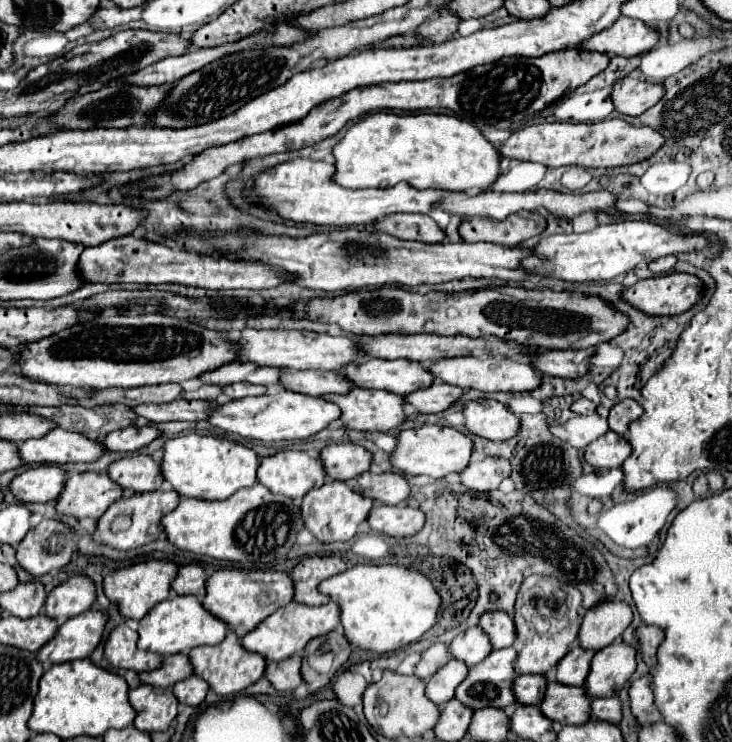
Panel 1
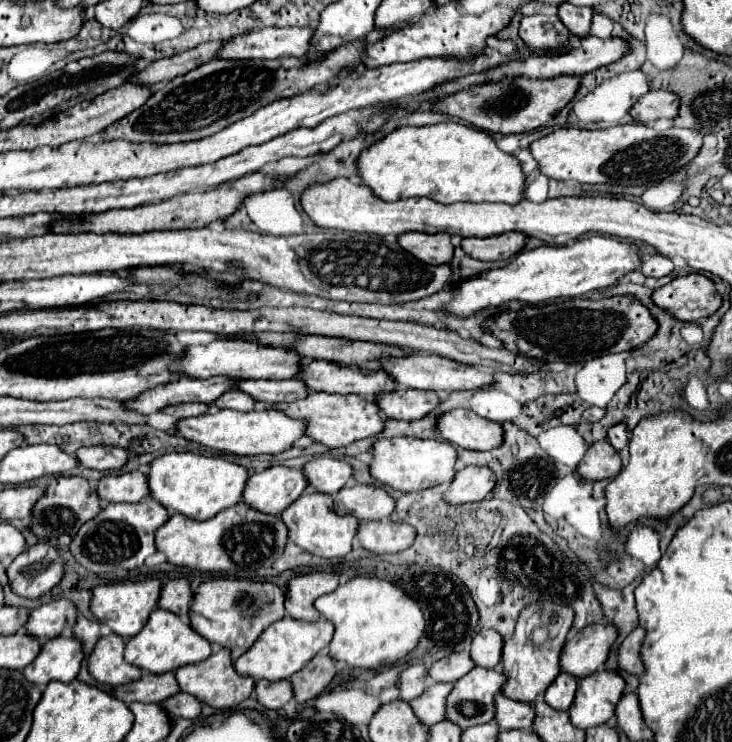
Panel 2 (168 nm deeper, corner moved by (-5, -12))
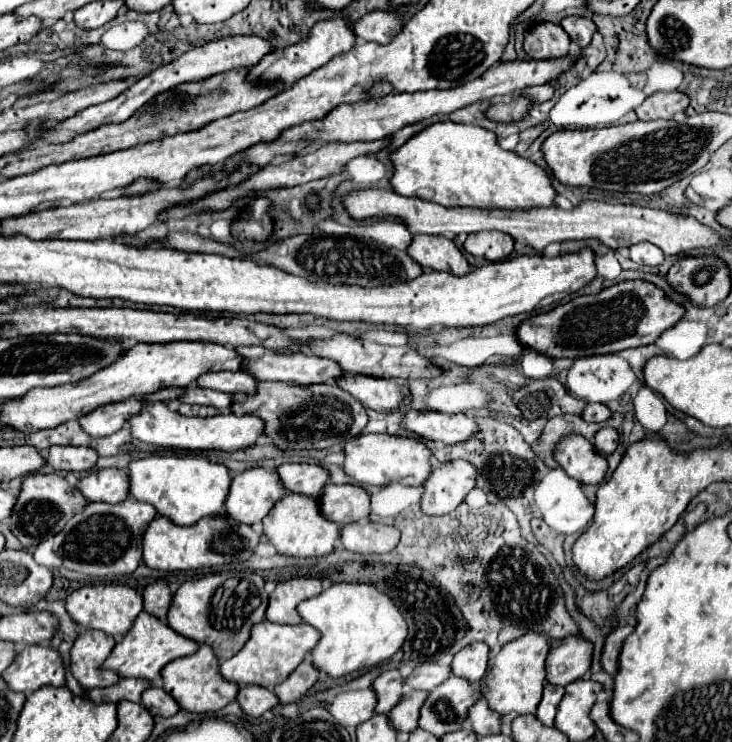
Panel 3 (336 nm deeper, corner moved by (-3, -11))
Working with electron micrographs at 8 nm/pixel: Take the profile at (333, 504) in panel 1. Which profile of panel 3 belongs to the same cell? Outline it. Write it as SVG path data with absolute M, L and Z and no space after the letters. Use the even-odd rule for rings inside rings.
M283 495L269 515L263 519L263 533L279 555L285 557L323 557L333 551L335 541L341 535L337 523L325 519L319 511L319 503L307 495Z

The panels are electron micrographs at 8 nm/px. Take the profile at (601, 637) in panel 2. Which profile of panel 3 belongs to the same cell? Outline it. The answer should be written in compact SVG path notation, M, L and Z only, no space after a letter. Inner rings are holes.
M571 635L569 639L557 639L551 643L551 649L545 659L547 683L551 685L569 685L589 673L593 645L581 637Z

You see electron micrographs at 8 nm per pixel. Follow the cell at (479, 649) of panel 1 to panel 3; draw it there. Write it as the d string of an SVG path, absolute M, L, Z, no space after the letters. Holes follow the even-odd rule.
M421 663L405 677L405 685L419 691L433 691L437 685L449 679L449 675L451 675L449 667L441 667L437 663Z

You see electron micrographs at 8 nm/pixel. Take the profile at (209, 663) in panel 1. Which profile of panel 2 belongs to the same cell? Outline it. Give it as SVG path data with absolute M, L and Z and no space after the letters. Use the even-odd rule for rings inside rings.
M219 648L217 652L213 652L207 660L199 662L199 664L187 664L187 666L179 668L175 672L175 676L177 676L183 692L197 696L203 704L209 704L213 708L233 708L233 706L241 704L243 700L247 700L251 696L251 692L255 690L255 680L251 676L239 676L235 672L235 666L231 660L231 650L227 650L227 648Z

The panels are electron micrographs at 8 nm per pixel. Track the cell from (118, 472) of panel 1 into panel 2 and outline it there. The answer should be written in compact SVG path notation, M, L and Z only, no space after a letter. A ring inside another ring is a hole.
M141 472L109 474L99 480L99 498L107 502L141 502L149 498L147 476Z

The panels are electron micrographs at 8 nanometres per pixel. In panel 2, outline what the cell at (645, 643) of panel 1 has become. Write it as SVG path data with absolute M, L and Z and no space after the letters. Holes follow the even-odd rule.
M635 628L619 648L619 666L635 676L643 676L645 664L641 658L641 646L645 640L645 630Z

